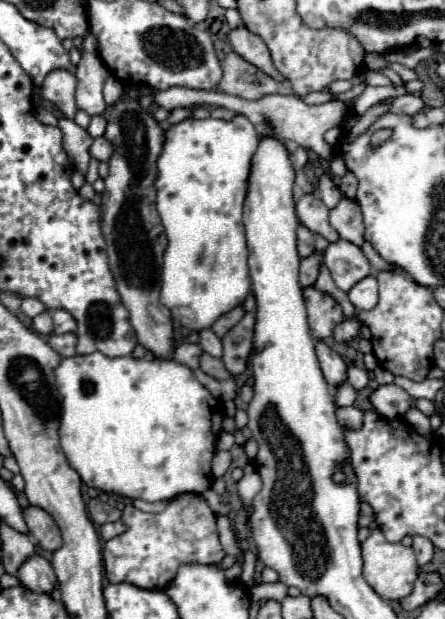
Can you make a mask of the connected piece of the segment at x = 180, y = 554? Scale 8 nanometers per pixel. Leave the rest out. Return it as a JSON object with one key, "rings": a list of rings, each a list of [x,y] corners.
{"rings":[[[184,493],[170,501],[170,505],[162,513],[142,513],[134,509],[132,505],[126,505],[122,513],[122,521],[128,525],[128,531],[106,541],[104,543],[104,569],[110,583],[132,583],[140,589],[156,589],[162,591],[170,585],[170,581],[176,577],[176,571],[184,563],[200,563],[200,565],[218,565],[224,559],[224,549],[218,539],[216,531],[216,515],[206,503],[202,495],[196,493]]]}

